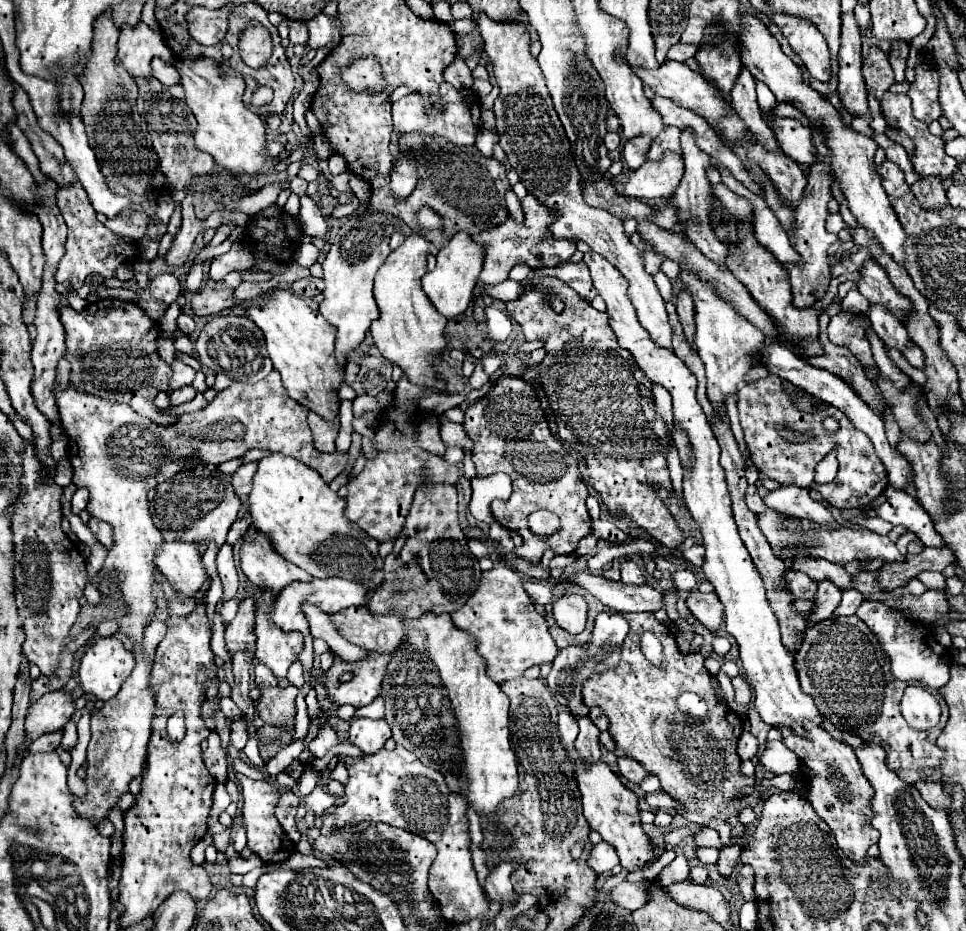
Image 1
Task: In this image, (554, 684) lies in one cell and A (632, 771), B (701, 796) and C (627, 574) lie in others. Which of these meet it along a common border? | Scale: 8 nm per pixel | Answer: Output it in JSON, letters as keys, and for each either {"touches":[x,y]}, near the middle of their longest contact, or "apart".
{"A":"apart","B":{"touches":[611,668]},"C":"apart"}

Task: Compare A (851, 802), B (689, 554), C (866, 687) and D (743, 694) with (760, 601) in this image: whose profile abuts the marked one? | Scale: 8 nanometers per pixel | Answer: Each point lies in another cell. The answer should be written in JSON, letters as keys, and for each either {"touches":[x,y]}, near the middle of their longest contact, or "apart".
{"A":{"touches":[806,727]},"B":{"touches":[703,556]},"C":{"touches":[803,690]},"D":{"touches":[745,680]}}

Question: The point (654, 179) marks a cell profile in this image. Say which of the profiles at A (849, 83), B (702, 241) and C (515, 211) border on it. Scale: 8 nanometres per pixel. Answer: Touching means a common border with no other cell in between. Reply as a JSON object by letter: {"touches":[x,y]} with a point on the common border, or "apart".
{"A":"apart","B":{"touches":[682,176]},"C":"apart"}

